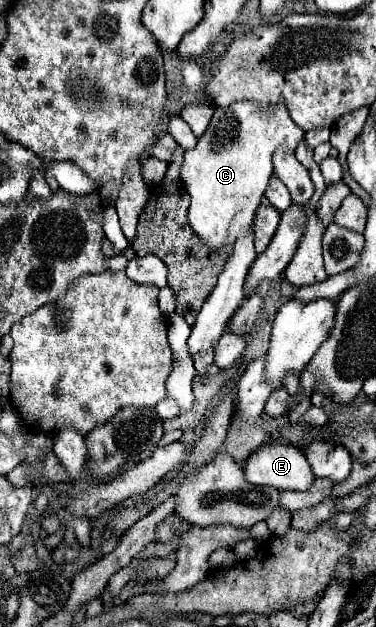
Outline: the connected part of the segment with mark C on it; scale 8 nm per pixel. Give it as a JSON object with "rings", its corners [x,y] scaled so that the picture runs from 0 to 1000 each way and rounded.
{"rings":[[[628,161],[606,171],[574,171],[569,187],[548,206],[548,212],[527,222],[527,231],[489,244],[484,263],[484,289],[495,305],[505,308],[505,333],[500,356],[521,368],[521,375],[553,388],[553,394],[574,400],[612,404],[628,378],[654,365],[654,359],[676,349],[681,333],[691,330],[702,301],[713,285],[723,282],[723,244],[739,234],[782,238],[793,225],[809,219],[809,209],[771,190],[771,180],[755,164],[739,164],[718,183],[702,183],[697,174],[670,161]]]}

